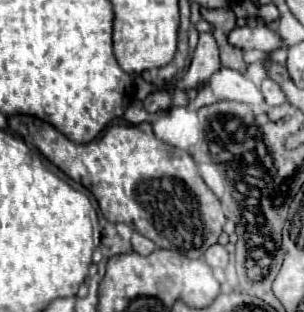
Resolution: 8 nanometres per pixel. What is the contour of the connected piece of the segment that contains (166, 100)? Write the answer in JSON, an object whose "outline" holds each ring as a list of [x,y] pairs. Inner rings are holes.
{"outline":[[[156,91],[156,93],[150,93],[150,95],[144,99],[144,107],[146,107],[148,113],[164,111],[170,103],[172,103],[172,97],[170,97],[168,91]]]}

